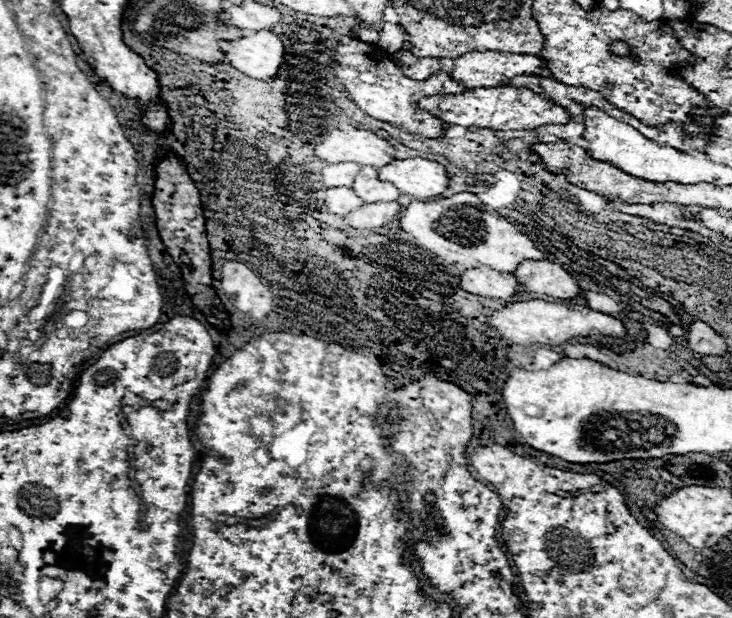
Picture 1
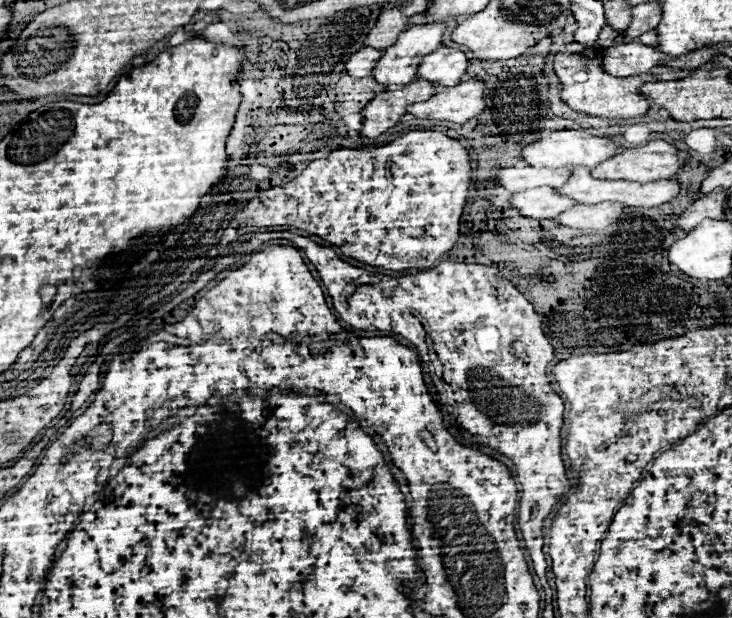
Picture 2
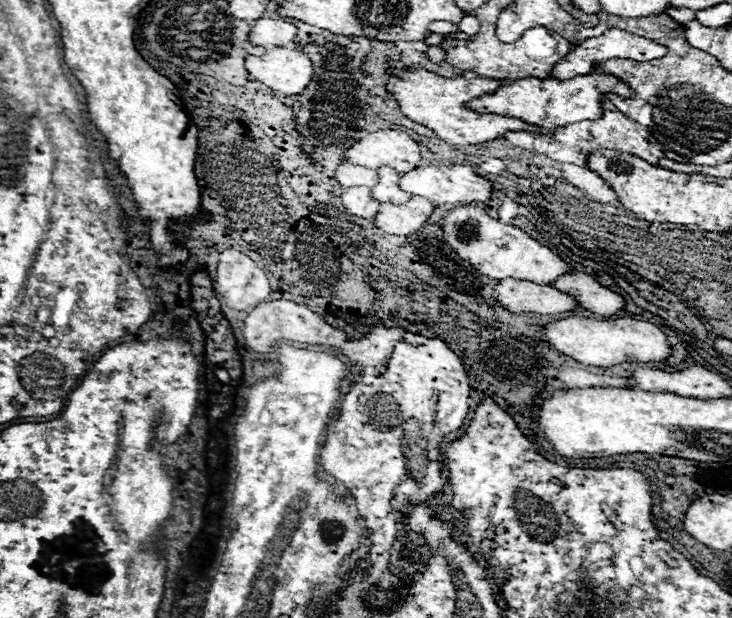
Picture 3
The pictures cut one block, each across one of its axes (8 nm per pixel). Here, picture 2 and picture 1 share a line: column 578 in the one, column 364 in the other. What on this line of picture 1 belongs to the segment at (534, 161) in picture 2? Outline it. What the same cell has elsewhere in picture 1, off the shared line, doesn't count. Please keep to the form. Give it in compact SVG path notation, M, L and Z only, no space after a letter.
M332 130L314 148L314 154L324 162L356 162L360 166L382 168L396 160L396 150L370 130Z

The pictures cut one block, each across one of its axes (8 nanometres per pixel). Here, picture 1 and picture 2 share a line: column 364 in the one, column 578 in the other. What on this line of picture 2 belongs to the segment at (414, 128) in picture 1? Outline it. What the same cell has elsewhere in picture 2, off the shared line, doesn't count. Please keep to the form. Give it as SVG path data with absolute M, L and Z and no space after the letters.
M578 42L566 44L554 58L554 72L560 78L562 92L560 98L576 112L582 112L586 116L596 118L636 118L644 116L650 108L650 100L640 96L638 88L646 82L662 82L662 80L680 80L686 78L692 70L676 70L670 66L656 66L654 70L642 74L642 76L628 76L628 78L616 78L602 70L602 52L598 48L584 48Z

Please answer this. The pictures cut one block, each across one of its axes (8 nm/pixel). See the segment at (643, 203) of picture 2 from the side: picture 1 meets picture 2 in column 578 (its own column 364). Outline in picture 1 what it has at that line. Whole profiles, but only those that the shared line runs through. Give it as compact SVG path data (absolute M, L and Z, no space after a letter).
M364 166L358 176L354 178L354 186L352 190L366 202L394 202L400 192L396 186L390 186L390 182L382 182L378 180L378 174L374 168Z

